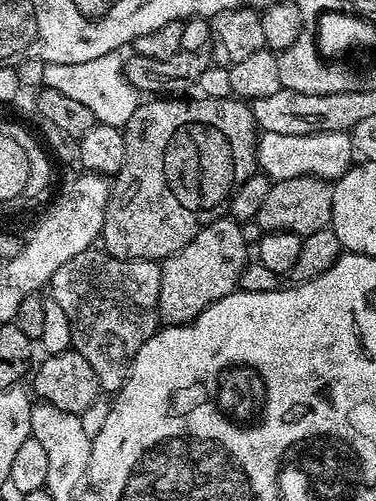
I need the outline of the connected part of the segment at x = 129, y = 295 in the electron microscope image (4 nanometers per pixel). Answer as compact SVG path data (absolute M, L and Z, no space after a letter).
M96 247L75 254L68 262L63 262L59 270L48 282L51 297L59 304L67 316L70 326L72 351L83 354L91 370L95 370L98 389L105 394L116 394L129 376L135 354L159 330L157 307L159 306L161 265L155 260L120 260L107 251Z

